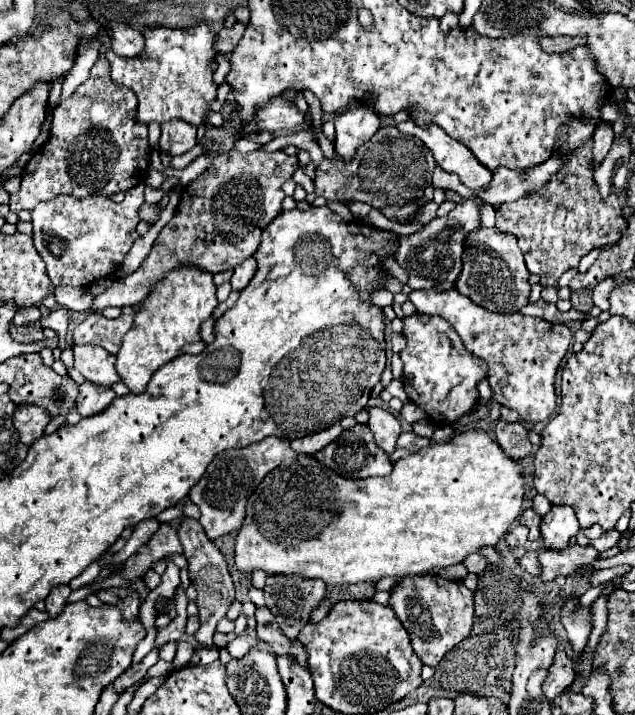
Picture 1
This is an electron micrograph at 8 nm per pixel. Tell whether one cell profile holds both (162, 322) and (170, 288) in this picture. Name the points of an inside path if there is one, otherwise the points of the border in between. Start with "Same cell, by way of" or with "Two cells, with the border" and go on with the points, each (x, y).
Same cell, by way of (170, 306)

